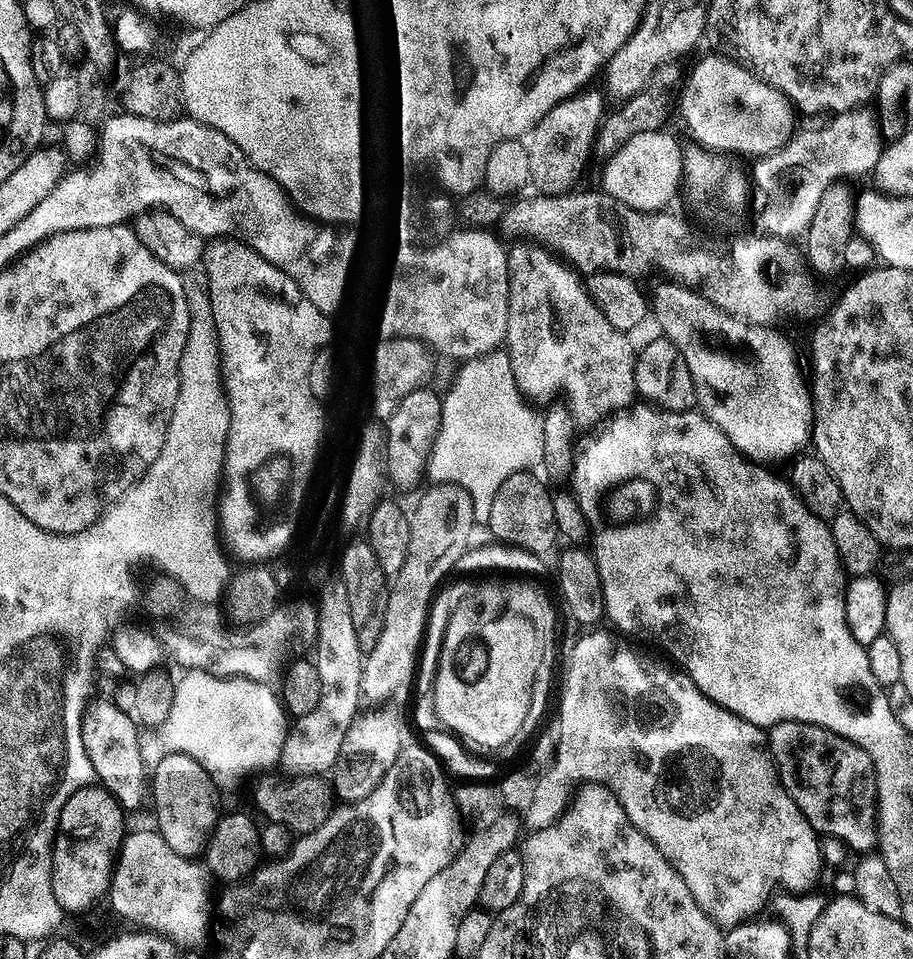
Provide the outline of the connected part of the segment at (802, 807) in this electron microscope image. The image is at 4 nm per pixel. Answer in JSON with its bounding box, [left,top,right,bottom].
[766,722,880,854]

